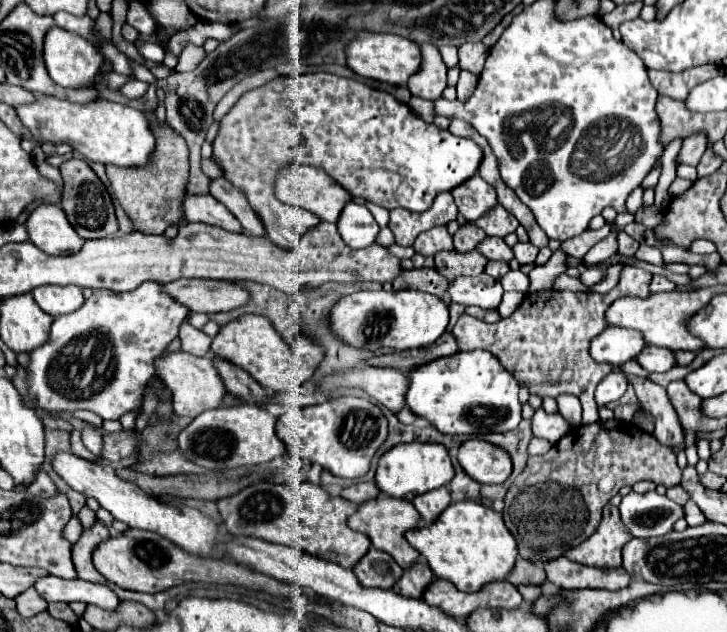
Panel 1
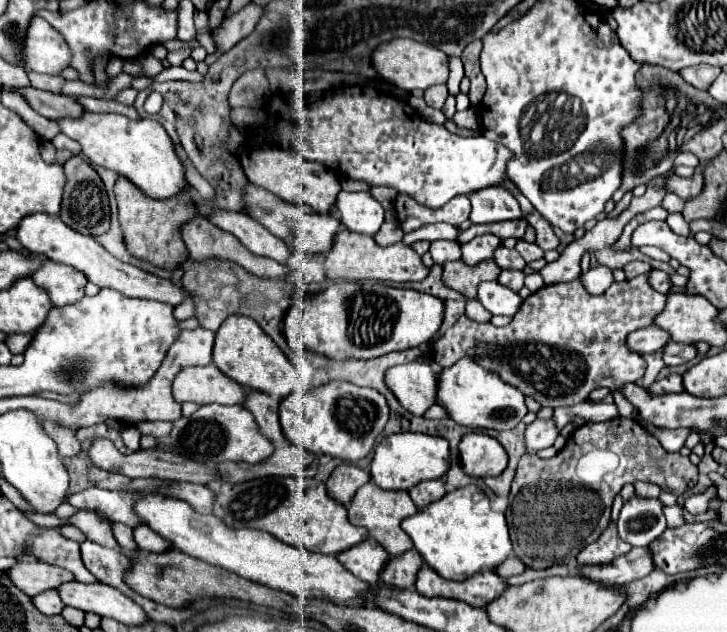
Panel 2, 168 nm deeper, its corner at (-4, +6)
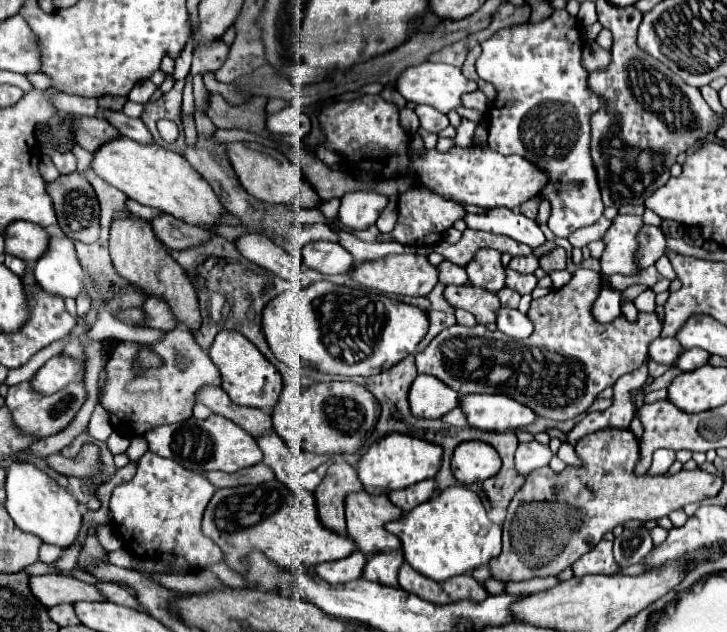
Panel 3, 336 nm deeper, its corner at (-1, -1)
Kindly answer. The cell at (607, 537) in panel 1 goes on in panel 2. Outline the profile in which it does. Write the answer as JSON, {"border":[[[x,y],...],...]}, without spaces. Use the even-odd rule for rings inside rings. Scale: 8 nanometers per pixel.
{"border":[[[610,522],[610,526],[602,532],[602,536],[578,554],[578,564],[580,566],[586,566],[586,564],[596,564],[596,566],[612,564],[618,556],[624,556],[630,550],[632,550],[630,544],[620,540],[620,536],[616,532],[616,524]]]}

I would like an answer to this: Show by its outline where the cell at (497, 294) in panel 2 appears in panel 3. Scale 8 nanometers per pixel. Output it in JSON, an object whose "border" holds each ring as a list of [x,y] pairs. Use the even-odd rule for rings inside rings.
{"border":[[[499,307],[497,327],[499,327],[499,331],[503,331],[505,335],[515,337],[515,339],[525,339],[533,331],[533,325],[527,319],[527,315],[523,315],[519,309],[511,309],[511,307]]]}

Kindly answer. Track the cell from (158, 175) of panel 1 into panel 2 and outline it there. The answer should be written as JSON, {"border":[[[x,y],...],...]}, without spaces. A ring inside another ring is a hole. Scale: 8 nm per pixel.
{"border":[[[118,178],[114,194],[118,202],[118,220],[126,250],[138,260],[150,262],[158,268],[182,266],[188,258],[188,250],[180,238],[180,226],[196,214],[196,208],[190,200],[190,190],[184,190],[170,200],[150,200],[146,194],[138,192],[138,188],[134,188],[134,184],[130,184],[126,178]]]}

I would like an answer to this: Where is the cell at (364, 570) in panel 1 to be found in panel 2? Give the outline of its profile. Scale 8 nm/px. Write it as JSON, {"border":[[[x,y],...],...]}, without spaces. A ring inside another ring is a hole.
{"border":[[[366,538],[354,548],[348,548],[336,554],[336,558],[360,580],[366,580],[372,584],[380,580],[380,570],[386,566],[388,552],[374,538]]]}

